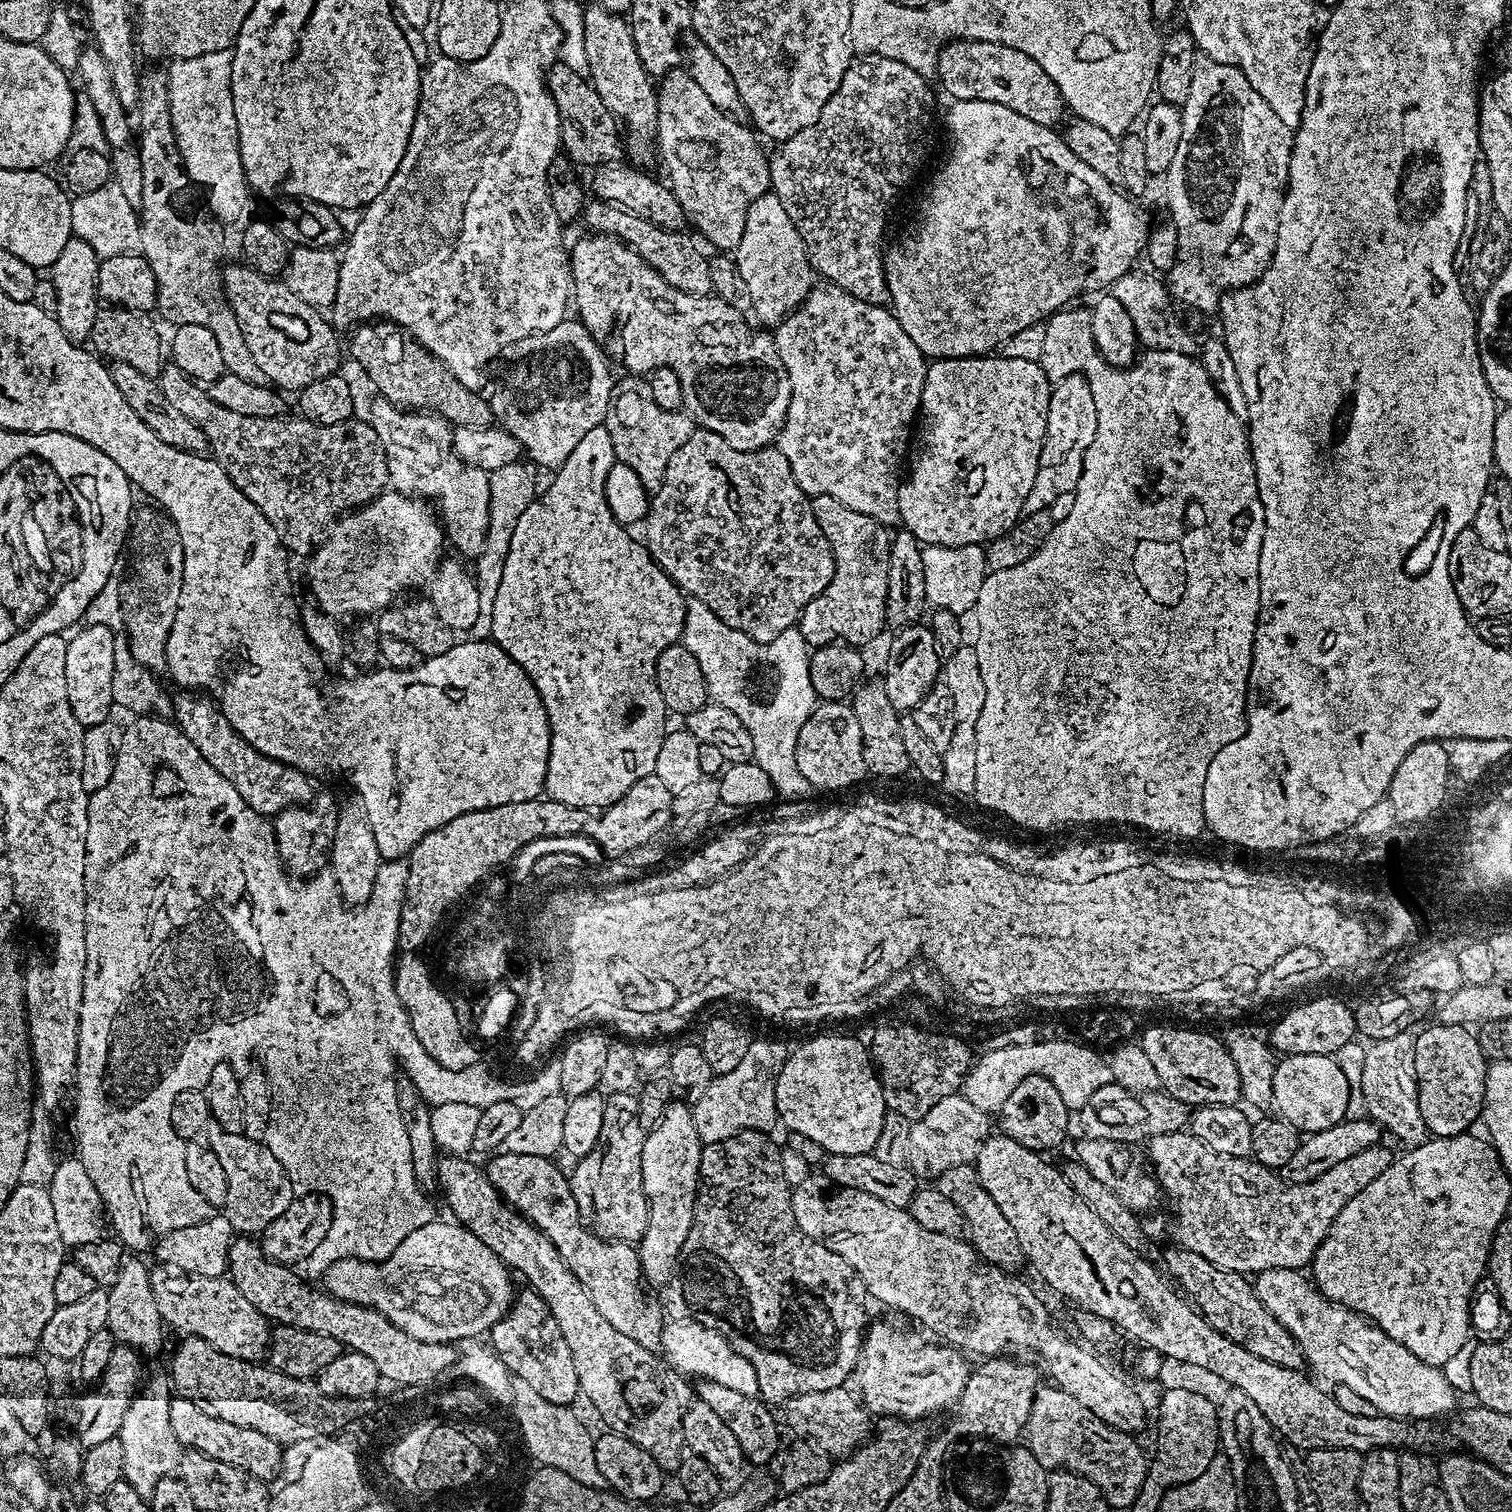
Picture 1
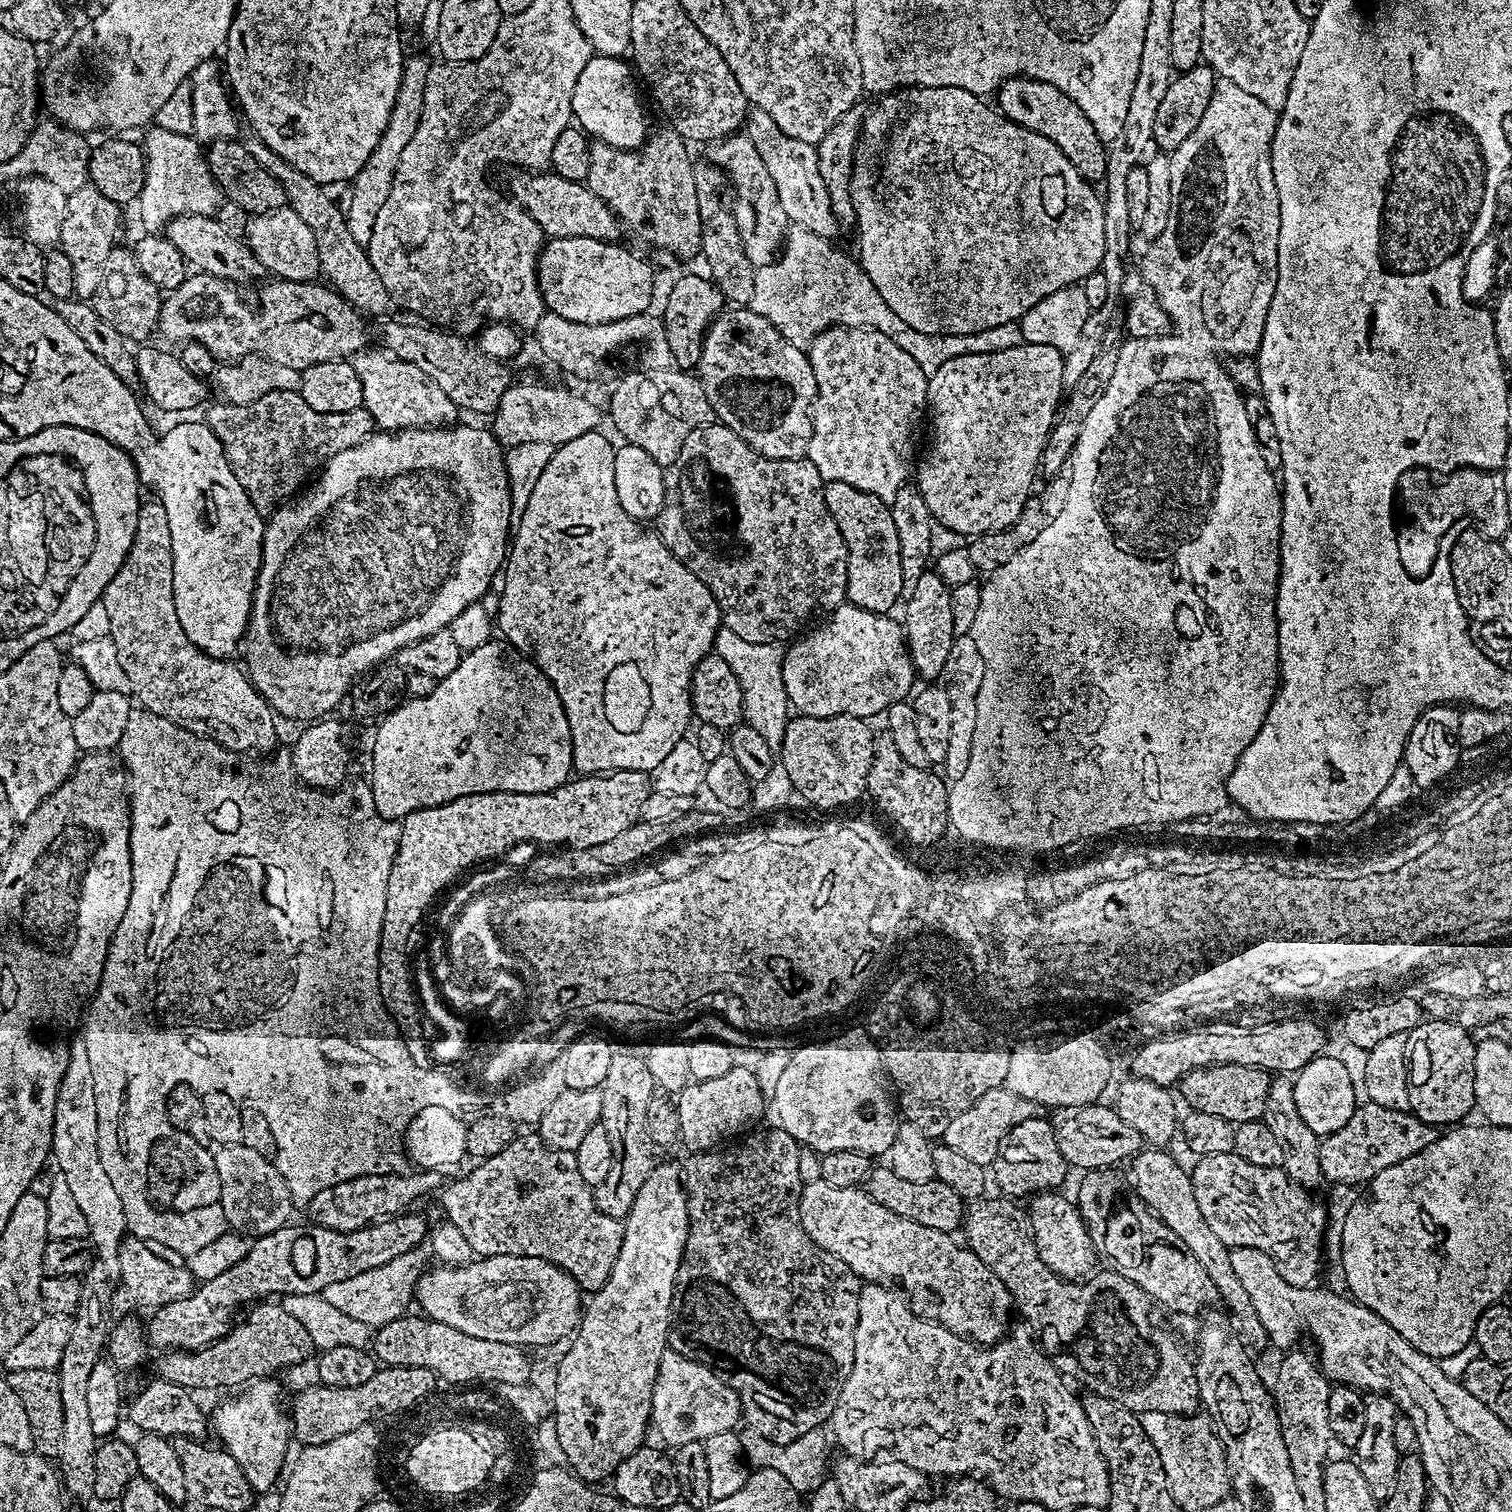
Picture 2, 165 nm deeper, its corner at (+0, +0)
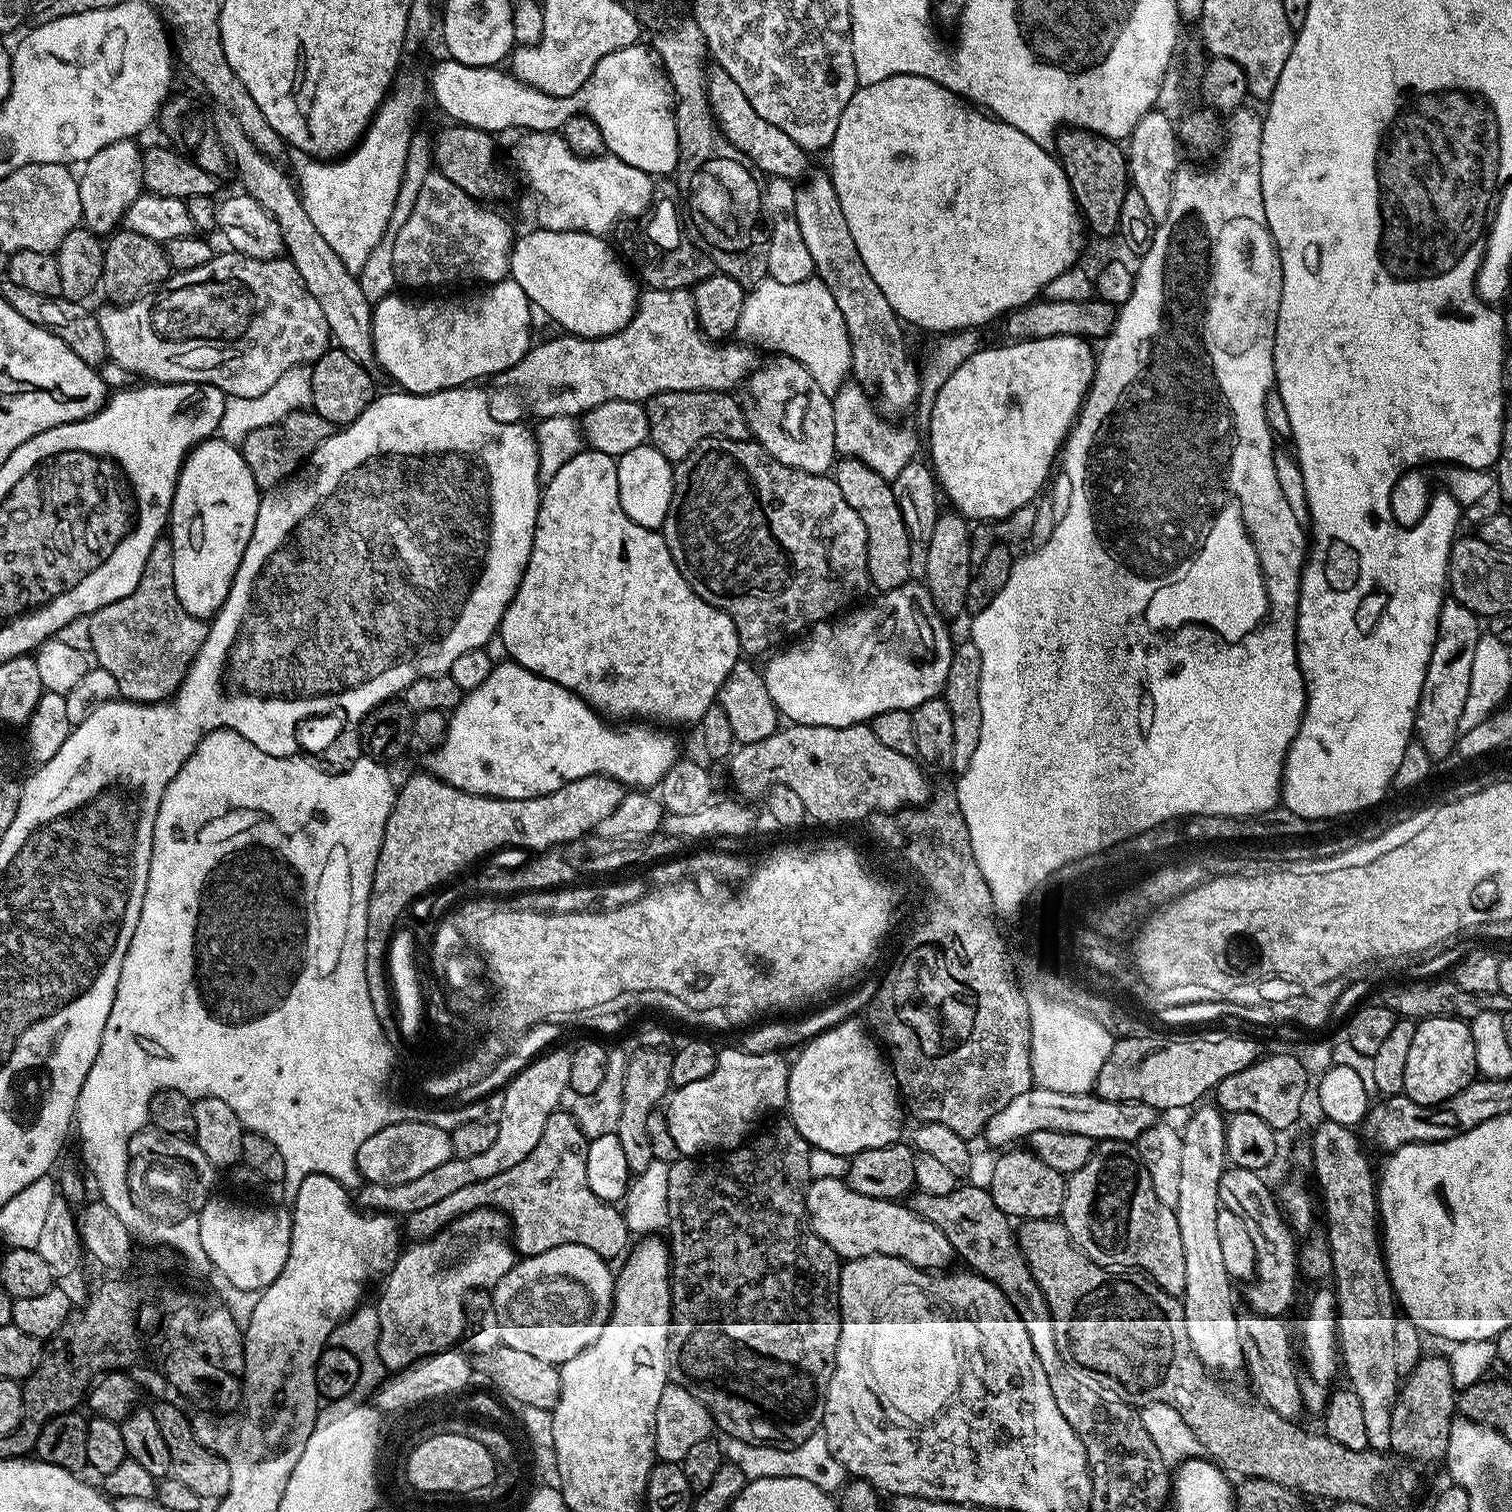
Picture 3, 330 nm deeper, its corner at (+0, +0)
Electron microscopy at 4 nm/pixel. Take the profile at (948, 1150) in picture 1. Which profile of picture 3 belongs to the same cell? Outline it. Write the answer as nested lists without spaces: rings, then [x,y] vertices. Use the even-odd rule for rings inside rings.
[[[1032,1087],[1026,1094],[1018,1094],[1014,1102],[1002,1106],[994,1118],[984,1125],[983,1139],[992,1144],[1010,1146],[1014,1140],[1030,1138],[1038,1134],[1038,1130],[1058,1130],[1066,1134],[1082,1134],[1093,1142],[1101,1140],[1123,1140],[1134,1142],[1150,1126],[1158,1122],[1157,1109],[1146,1106],[1142,1102],[1110,1102],[1095,1094],[1062,1094],[1058,1090]]]

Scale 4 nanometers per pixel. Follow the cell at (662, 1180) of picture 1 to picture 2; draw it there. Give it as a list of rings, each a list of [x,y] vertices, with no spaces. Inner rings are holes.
[[[657,1163],[653,1168],[650,1178],[642,1182],[640,1199],[634,1202],[630,1215],[623,1221],[624,1226],[624,1248],[618,1250],[618,1258],[614,1270],[610,1270],[610,1278],[600,1287],[597,1292],[591,1293],[592,1304],[585,1303],[582,1308],[582,1326],[577,1327],[574,1332],[576,1344],[572,1344],[565,1350],[565,1356],[560,1360],[560,1377],[556,1380],[556,1393],[550,1396],[551,1411],[554,1413],[554,1421],[560,1433],[560,1454],[563,1463],[573,1473],[582,1474],[583,1479],[588,1482],[596,1480],[607,1481],[610,1474],[615,1473],[616,1466],[621,1464],[630,1456],[633,1448],[641,1447],[640,1432],[649,1431],[650,1428],[650,1393],[656,1381],[656,1362],[662,1358],[666,1351],[666,1329],[668,1318],[672,1314],[672,1287],[678,1274],[680,1265],[680,1249],[686,1246],[688,1237],[688,1196],[684,1193],[684,1181],[682,1179],[682,1168],[678,1163]]]

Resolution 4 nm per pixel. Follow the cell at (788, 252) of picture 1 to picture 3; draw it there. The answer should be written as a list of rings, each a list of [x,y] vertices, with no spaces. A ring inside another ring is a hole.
[[[765,278],[745,295],[742,318],[738,318],[734,336],[740,342],[751,342],[753,345],[765,344],[768,348],[776,347],[775,351],[779,355],[789,356],[802,362],[802,366],[810,370],[814,382],[818,382],[818,386],[822,386],[822,390],[830,397],[835,396],[841,384],[849,379],[852,370],[852,347],[846,322],[842,318],[842,310],[838,310],[838,302],[834,302],[834,294],[830,294],[830,290],[819,278],[793,284]]]

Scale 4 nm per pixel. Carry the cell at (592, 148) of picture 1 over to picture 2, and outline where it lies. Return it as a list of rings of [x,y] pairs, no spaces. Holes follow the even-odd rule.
[[[670,126],[663,127],[658,129],[657,132],[655,129],[639,148],[615,148],[609,144],[593,143],[592,149],[590,150],[590,174],[588,175],[586,183],[588,188],[594,190],[594,194],[598,194],[598,198],[602,198],[602,202],[606,202],[606,206],[610,206],[613,212],[620,217],[621,223],[627,231],[629,228],[638,239],[645,240],[652,248],[661,248],[662,251],[669,252],[672,256],[681,256],[682,259],[688,260],[691,256],[699,257],[701,255],[702,222],[698,214],[698,190],[694,186],[694,170],[696,169],[696,164],[694,163],[694,159],[692,160],[691,154],[688,153],[688,148],[690,148],[689,141],[682,139]]]

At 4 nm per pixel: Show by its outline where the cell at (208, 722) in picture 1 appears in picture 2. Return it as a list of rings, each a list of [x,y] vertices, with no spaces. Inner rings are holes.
[[[149,498],[141,503],[132,549],[118,574],[106,586],[102,601],[110,616],[112,641],[118,646],[118,662],[122,662],[122,670],[126,670],[128,687],[139,707],[158,714],[158,718],[166,718],[166,722],[174,722],[174,726],[182,730],[190,730],[195,736],[204,736],[222,745],[226,752],[272,754],[277,751],[277,713],[253,687],[247,671],[239,663],[232,664],[236,662],[231,659],[198,650],[198,646],[186,638],[182,622],[178,622],[178,610],[174,610],[174,554],[170,542],[170,518],[166,514],[166,506],[162,506],[159,500]]]

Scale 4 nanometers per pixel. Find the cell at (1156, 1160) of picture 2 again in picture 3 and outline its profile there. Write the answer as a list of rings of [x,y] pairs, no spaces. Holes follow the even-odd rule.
[[[1251,1310],[1245,1313],[1238,1322],[1238,1338],[1242,1338],[1244,1368],[1256,1387],[1255,1395],[1259,1403],[1274,1410],[1274,1414],[1283,1420],[1295,1421],[1296,1415],[1301,1415],[1304,1403],[1300,1393],[1298,1364],[1292,1361],[1292,1342],[1288,1338],[1287,1326],[1283,1324],[1285,1321],[1278,1316],[1257,1316]]]

